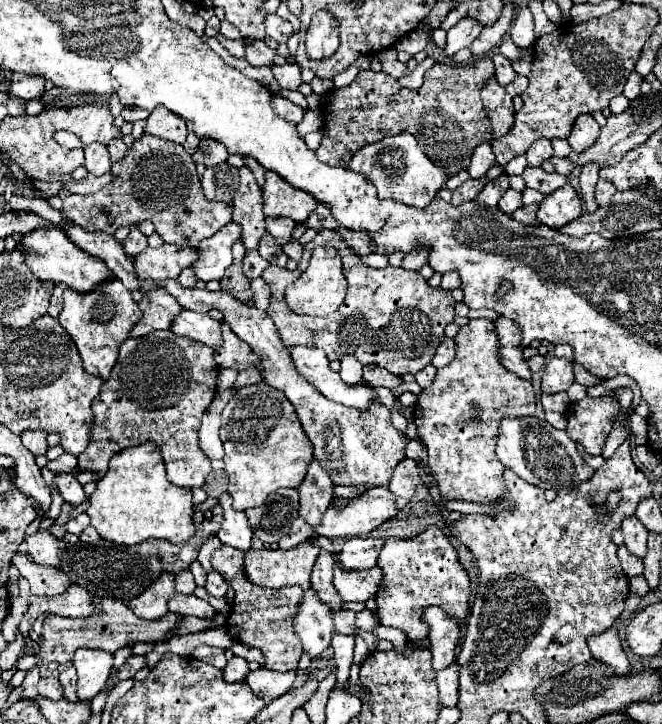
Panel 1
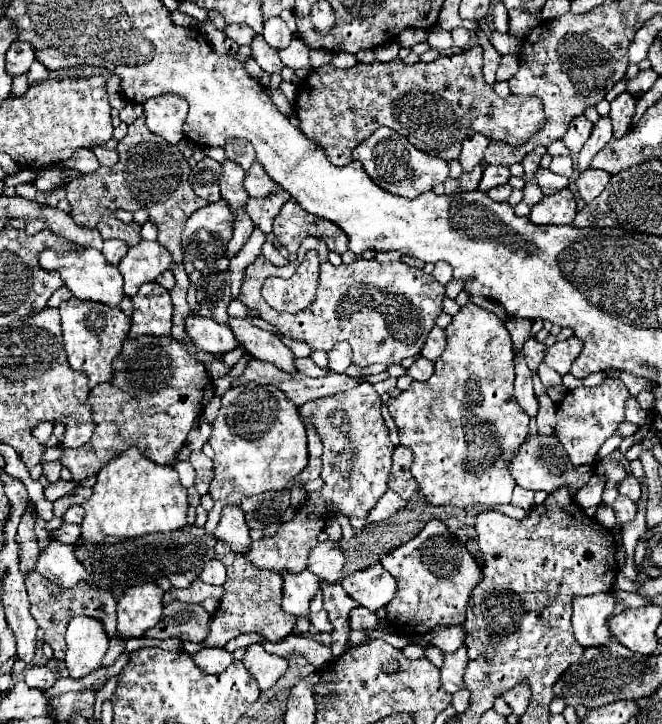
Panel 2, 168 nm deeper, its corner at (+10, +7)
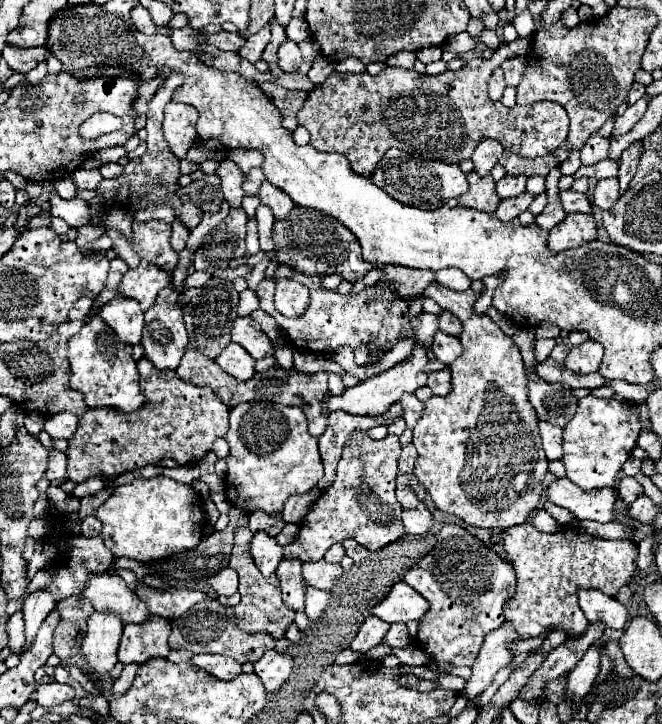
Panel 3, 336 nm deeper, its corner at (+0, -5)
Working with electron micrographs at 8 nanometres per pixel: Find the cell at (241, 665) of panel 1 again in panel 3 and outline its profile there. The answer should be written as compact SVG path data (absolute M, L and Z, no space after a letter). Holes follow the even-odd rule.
M197 654L191 658L191 662L199 668L205 668L219 680L231 680L237 674L241 674L241 664L235 662L229 656L217 656L217 654Z

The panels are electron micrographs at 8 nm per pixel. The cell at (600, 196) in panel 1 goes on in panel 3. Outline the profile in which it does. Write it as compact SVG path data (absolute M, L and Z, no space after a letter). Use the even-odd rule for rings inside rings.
M605 178L599 180L593 192L593 202L595 206L599 206L601 210L609 210L619 198L619 184L617 178Z

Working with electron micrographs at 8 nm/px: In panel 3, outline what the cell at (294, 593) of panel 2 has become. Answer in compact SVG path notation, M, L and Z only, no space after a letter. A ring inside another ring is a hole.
M283 558L277 566L277 578L283 592L283 602L293 610L305 608L305 590L307 586L301 580L301 562L297 558Z

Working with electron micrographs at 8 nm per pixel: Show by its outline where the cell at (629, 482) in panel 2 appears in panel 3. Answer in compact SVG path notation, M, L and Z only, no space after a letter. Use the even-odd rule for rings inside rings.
M623 476L623 478L619 480L617 492L619 492L619 496L625 500L625 504L633 504L633 502L635 502L635 498L643 494L643 486L641 486L635 478Z

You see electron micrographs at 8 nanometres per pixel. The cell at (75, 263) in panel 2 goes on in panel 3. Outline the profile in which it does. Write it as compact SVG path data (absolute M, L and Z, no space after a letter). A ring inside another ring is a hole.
M115 296L109 304L105 304L99 312L103 322L113 328L113 332L119 336L121 344L135 346L141 342L141 330L143 330L143 312L139 308L137 300Z

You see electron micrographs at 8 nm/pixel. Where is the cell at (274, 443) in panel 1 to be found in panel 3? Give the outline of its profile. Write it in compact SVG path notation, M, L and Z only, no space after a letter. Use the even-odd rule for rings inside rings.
M247 402L231 408L231 428L227 432L227 444L227 496L233 506L239 506L245 512L263 510L267 514L279 514L289 496L309 492L323 478L317 440L307 432L307 418L297 406Z

